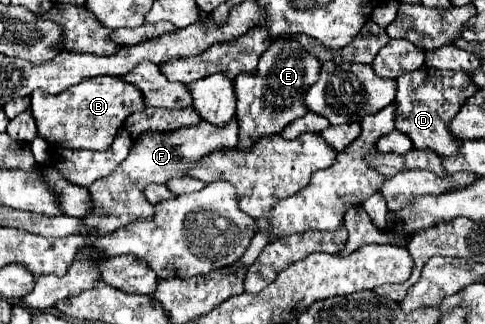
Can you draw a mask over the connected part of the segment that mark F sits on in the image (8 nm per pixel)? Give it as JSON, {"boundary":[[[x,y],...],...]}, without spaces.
{"boundary":[[[232,118],[224,128],[212,126],[210,122],[198,122],[196,126],[182,126],[178,130],[172,130],[168,134],[144,134],[134,140],[130,154],[126,156],[126,162],[114,170],[114,174],[94,182],[94,186],[88,186],[88,192],[92,196],[94,210],[82,218],[86,226],[94,226],[98,230],[98,236],[112,234],[118,228],[128,226],[134,220],[150,220],[154,206],[146,200],[144,190],[148,184],[166,184],[170,178],[186,176],[188,170],[192,170],[192,164],[202,160],[206,154],[212,154],[214,150],[234,148],[238,142],[238,122]]]}

